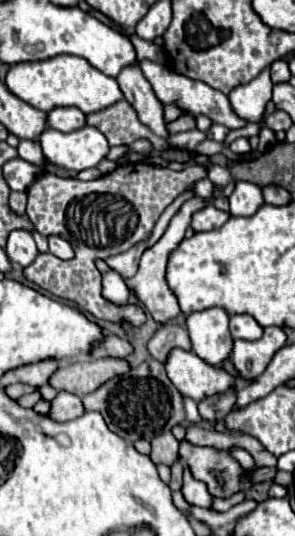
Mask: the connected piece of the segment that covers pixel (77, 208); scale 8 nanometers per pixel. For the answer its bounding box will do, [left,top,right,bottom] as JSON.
[25,163,207,325]

